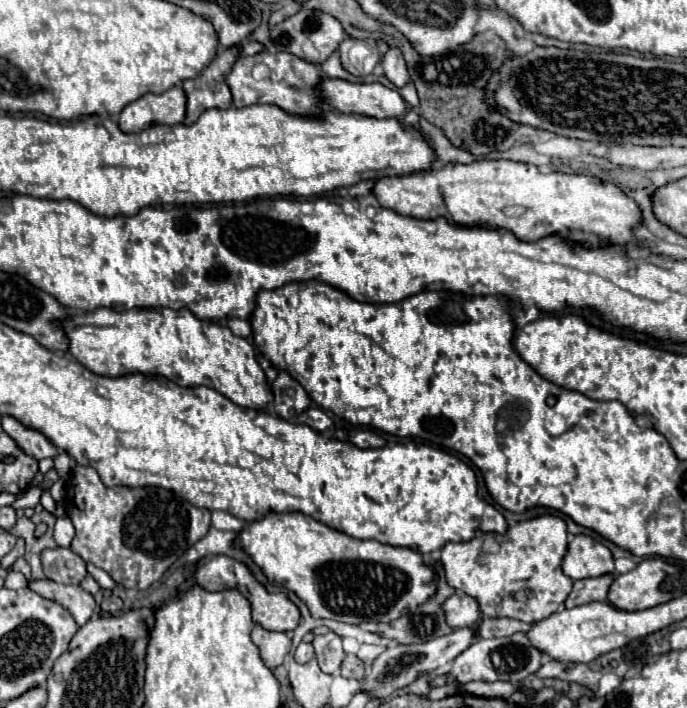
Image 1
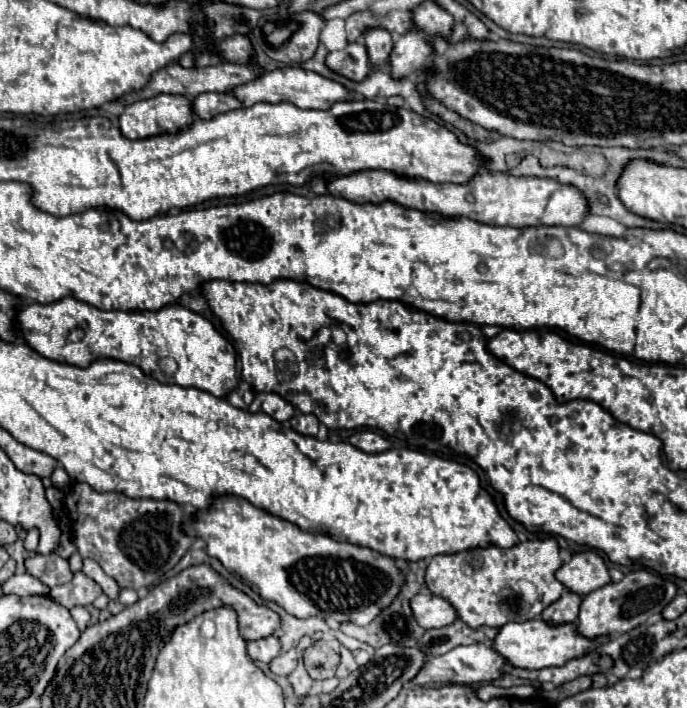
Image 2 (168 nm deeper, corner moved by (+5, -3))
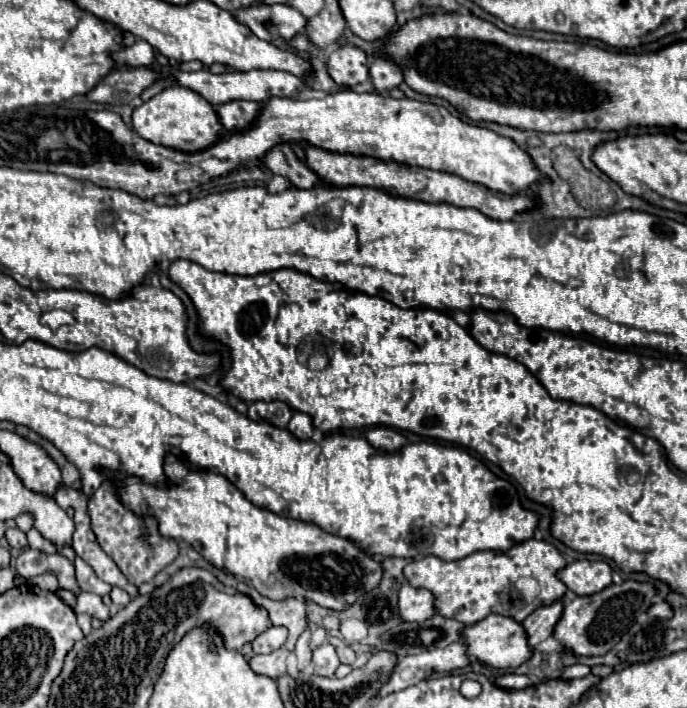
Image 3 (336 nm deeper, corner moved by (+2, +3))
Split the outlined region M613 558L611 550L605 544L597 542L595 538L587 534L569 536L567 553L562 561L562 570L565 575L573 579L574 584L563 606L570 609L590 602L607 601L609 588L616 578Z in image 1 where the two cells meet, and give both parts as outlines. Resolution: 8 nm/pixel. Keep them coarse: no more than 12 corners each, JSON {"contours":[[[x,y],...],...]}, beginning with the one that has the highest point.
{"contours":[[[569,536],[562,570],[582,580],[615,572],[611,550]],[[614,573],[574,581],[563,606],[607,601]]]}

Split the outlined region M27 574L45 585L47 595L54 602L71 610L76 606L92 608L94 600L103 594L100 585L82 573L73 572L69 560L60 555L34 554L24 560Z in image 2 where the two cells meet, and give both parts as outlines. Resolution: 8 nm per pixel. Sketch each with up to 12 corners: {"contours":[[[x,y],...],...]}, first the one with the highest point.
{"contours":[[[34,554],[24,560],[27,574],[46,589],[71,581],[69,560]],[[78,570],[70,582],[49,588],[54,602],[71,610],[92,608],[103,590]]]}

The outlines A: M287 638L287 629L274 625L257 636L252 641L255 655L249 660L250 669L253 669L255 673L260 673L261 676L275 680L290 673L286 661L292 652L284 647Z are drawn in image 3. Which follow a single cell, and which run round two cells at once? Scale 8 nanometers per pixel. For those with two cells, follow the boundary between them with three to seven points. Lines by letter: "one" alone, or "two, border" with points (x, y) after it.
A: two, border (283, 646), (270, 652), (255, 654)

